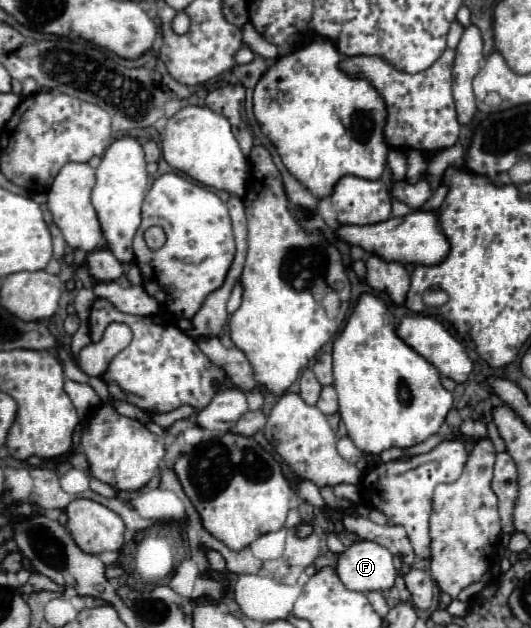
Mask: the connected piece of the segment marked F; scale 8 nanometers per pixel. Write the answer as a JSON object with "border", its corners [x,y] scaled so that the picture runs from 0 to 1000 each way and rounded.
{"border":[[[669,863],[661,873],[638,882],[631,901],[642,927],[657,939],[733,939],[744,927],[740,882],[710,863]]]}

